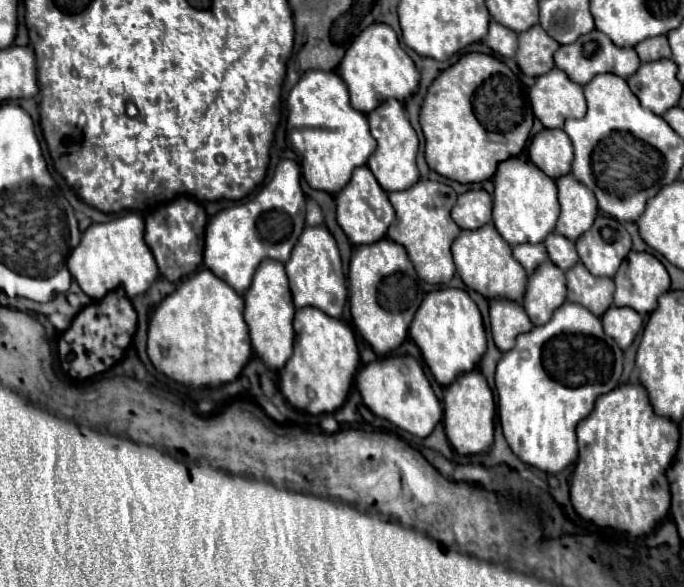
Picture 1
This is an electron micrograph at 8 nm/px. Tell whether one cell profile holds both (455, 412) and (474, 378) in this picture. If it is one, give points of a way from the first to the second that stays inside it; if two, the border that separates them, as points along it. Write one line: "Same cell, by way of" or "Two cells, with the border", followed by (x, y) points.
Same cell, by way of (463, 384)

